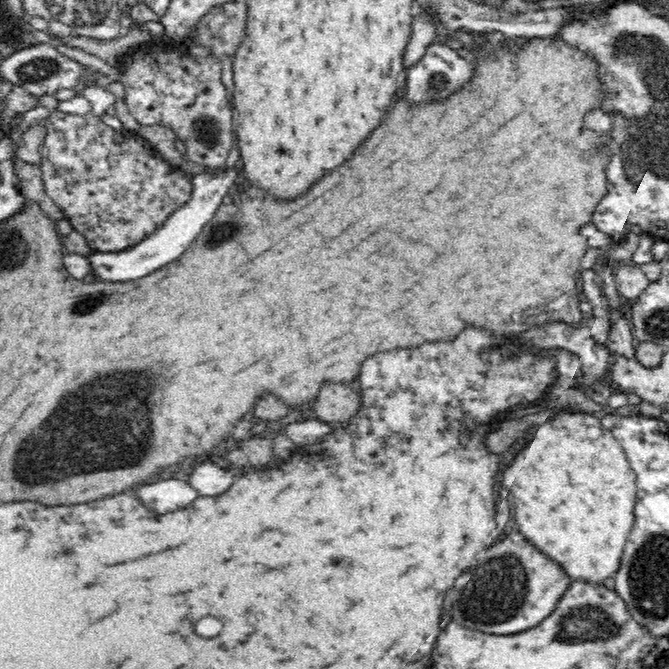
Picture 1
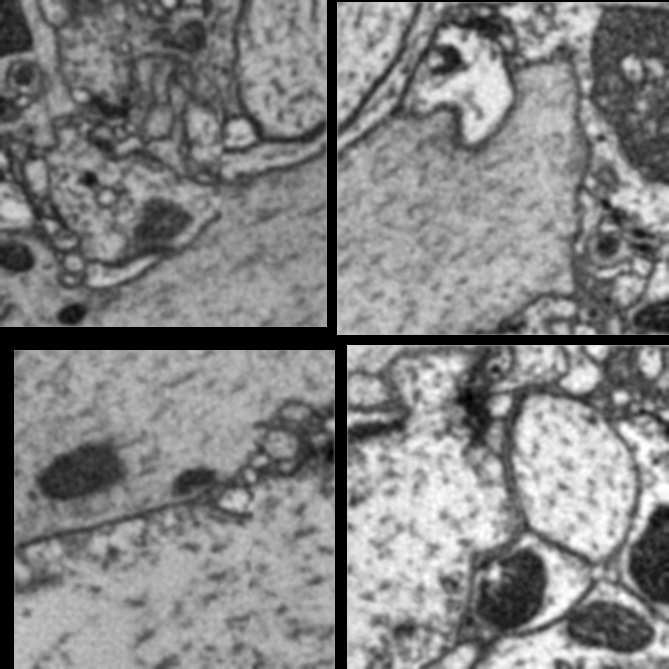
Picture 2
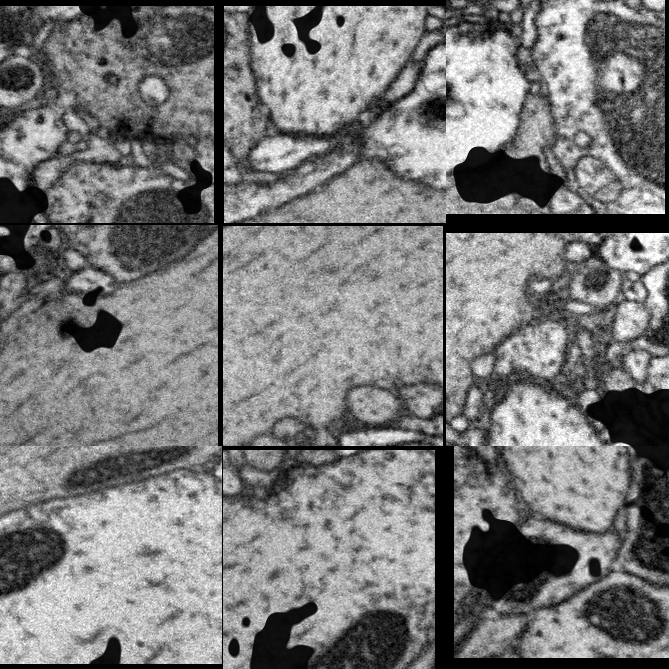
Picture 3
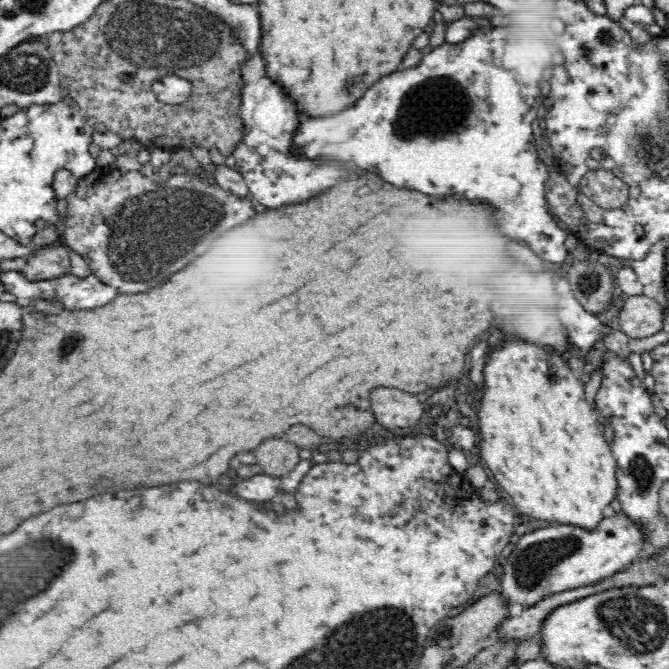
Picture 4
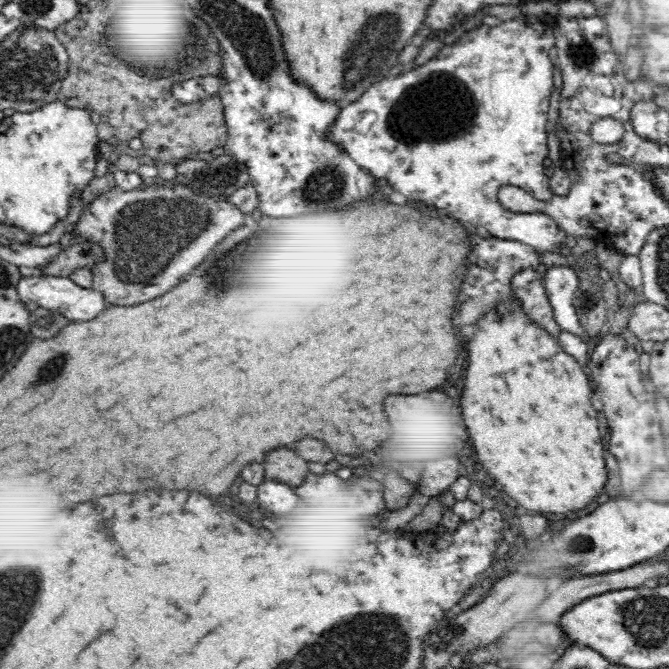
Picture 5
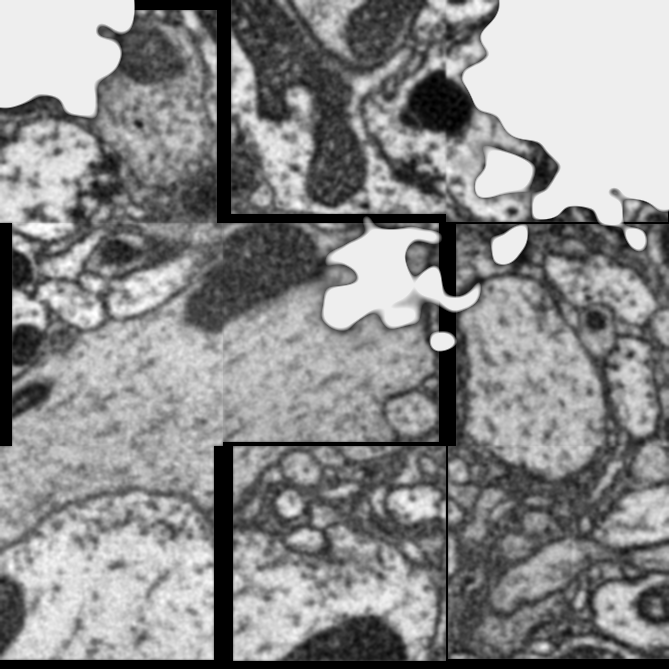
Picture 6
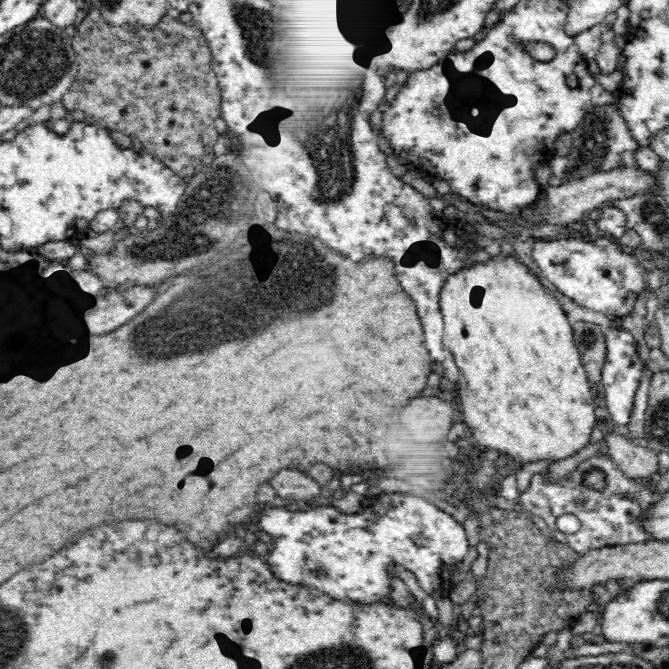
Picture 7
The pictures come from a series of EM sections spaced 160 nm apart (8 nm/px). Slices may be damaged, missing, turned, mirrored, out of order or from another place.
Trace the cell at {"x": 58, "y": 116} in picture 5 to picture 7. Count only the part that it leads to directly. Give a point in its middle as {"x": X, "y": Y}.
{"x": 43, "y": 187}

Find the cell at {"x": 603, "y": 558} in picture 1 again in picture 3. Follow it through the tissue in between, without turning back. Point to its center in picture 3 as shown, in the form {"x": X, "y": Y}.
{"x": 568, "y": 461}

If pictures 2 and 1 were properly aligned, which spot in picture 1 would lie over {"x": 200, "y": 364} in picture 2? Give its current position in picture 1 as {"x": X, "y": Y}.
{"x": 181, "y": 345}

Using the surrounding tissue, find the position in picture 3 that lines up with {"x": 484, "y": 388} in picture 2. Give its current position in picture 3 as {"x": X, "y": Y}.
{"x": 472, "y": 402}

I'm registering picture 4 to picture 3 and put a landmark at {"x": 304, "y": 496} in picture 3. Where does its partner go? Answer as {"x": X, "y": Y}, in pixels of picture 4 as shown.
{"x": 316, "y": 493}

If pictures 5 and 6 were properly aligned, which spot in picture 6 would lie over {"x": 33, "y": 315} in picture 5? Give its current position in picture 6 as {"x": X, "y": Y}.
{"x": 45, "y": 315}

